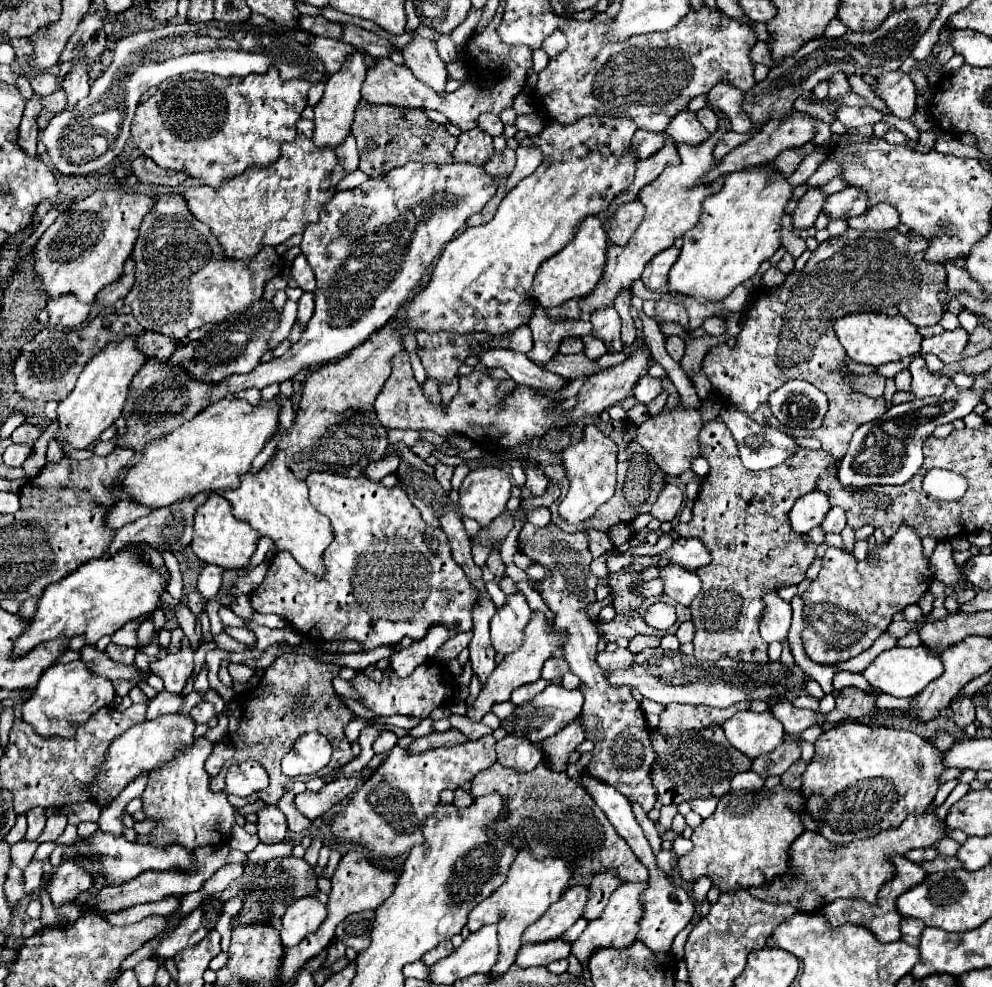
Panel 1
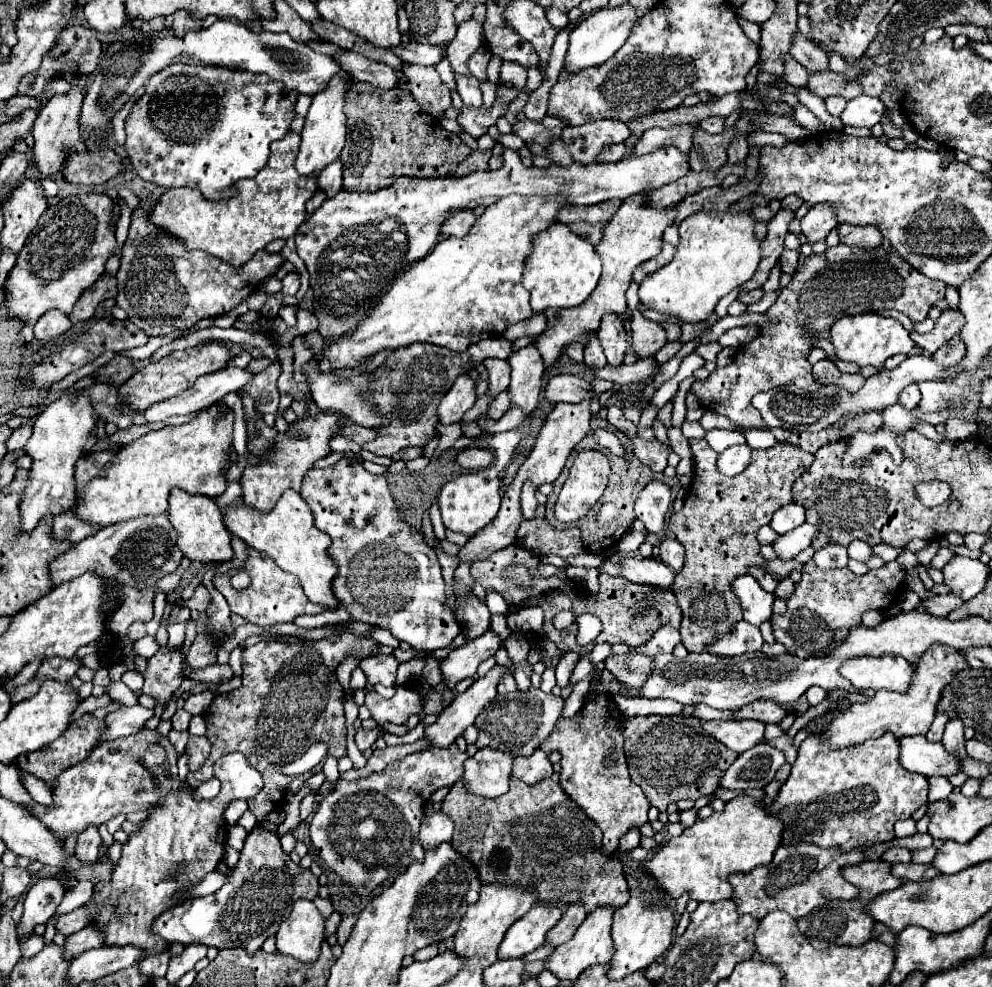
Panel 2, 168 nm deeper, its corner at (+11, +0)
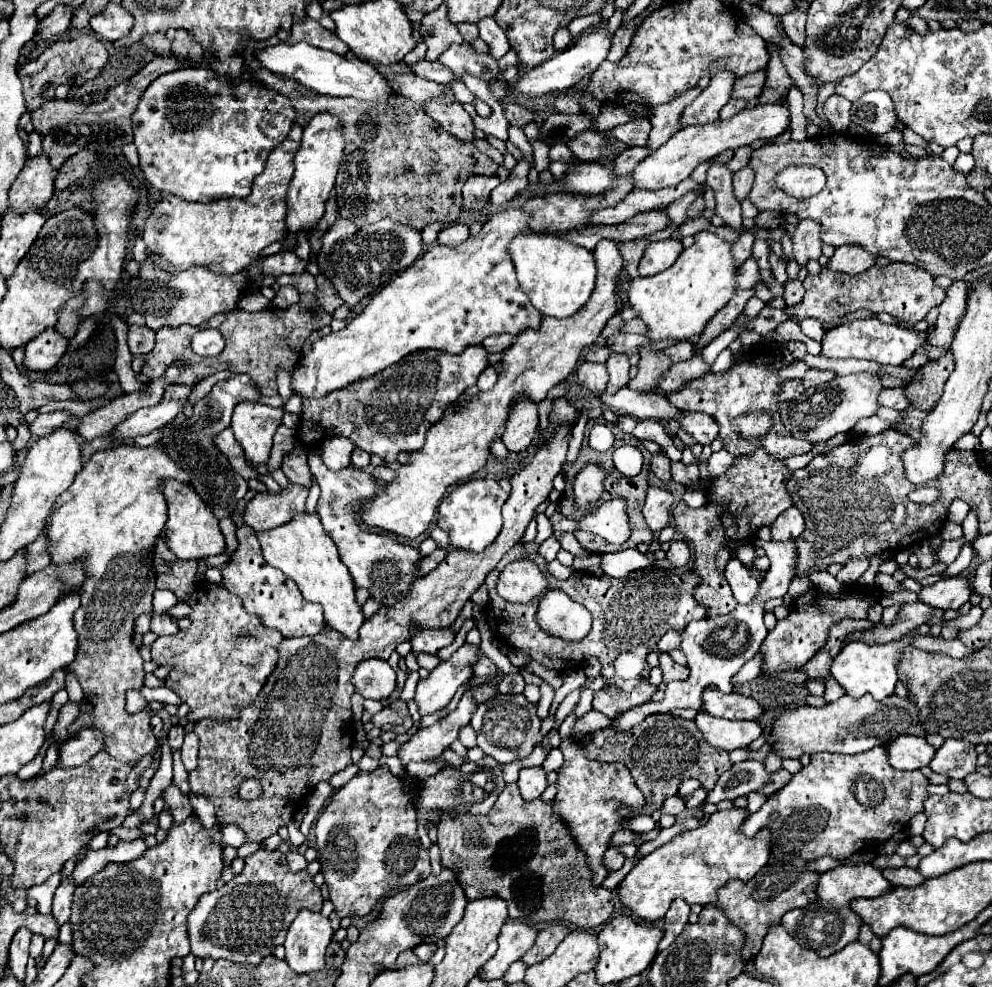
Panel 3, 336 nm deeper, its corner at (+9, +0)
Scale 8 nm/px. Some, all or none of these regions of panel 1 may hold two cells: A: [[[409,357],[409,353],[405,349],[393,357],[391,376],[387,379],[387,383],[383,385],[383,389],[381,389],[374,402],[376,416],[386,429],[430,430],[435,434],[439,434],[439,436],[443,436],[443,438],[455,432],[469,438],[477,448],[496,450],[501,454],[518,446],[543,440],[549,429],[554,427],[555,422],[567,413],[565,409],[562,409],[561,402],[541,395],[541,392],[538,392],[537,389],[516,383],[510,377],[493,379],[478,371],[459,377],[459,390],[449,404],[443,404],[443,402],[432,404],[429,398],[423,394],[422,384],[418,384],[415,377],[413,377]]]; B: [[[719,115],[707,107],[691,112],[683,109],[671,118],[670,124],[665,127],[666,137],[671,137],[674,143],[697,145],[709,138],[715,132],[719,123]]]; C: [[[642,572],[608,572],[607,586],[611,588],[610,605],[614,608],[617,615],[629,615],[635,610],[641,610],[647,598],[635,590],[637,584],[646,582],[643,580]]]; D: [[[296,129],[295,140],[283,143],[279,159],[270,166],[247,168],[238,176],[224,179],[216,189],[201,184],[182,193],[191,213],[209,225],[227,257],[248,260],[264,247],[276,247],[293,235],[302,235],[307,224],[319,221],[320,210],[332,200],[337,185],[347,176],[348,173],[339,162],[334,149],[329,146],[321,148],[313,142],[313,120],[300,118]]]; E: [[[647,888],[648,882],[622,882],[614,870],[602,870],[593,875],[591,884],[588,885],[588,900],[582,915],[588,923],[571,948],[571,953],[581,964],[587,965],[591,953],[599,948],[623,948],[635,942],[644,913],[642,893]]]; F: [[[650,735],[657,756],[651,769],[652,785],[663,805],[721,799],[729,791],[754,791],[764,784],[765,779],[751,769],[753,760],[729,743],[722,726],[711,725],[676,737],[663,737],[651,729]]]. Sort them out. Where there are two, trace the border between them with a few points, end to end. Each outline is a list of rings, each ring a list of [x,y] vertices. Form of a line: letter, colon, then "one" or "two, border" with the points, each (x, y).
A: one
B: two, border (695, 112), (696, 119), (710, 132)
C: one
D: one
E: two, border (623, 882), (609, 896), (602, 912), (594, 919), (588, 921)
F: two, border (750, 769), (738, 773), (730, 781), (732, 790)

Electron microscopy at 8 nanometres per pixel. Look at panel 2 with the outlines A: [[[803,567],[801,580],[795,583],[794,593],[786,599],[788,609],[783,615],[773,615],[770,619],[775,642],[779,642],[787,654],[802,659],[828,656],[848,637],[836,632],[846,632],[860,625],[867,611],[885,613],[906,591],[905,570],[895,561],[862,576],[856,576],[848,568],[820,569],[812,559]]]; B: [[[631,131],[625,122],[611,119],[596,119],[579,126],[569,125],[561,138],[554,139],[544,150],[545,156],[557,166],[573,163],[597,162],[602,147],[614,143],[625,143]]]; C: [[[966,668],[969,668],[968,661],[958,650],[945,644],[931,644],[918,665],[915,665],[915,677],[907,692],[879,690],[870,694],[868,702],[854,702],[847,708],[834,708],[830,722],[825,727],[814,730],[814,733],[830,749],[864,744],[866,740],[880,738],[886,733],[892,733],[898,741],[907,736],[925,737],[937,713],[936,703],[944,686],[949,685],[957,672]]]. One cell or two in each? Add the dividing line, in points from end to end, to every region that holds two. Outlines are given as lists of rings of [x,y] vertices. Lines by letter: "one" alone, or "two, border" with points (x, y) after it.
A: one
B: one
C: one

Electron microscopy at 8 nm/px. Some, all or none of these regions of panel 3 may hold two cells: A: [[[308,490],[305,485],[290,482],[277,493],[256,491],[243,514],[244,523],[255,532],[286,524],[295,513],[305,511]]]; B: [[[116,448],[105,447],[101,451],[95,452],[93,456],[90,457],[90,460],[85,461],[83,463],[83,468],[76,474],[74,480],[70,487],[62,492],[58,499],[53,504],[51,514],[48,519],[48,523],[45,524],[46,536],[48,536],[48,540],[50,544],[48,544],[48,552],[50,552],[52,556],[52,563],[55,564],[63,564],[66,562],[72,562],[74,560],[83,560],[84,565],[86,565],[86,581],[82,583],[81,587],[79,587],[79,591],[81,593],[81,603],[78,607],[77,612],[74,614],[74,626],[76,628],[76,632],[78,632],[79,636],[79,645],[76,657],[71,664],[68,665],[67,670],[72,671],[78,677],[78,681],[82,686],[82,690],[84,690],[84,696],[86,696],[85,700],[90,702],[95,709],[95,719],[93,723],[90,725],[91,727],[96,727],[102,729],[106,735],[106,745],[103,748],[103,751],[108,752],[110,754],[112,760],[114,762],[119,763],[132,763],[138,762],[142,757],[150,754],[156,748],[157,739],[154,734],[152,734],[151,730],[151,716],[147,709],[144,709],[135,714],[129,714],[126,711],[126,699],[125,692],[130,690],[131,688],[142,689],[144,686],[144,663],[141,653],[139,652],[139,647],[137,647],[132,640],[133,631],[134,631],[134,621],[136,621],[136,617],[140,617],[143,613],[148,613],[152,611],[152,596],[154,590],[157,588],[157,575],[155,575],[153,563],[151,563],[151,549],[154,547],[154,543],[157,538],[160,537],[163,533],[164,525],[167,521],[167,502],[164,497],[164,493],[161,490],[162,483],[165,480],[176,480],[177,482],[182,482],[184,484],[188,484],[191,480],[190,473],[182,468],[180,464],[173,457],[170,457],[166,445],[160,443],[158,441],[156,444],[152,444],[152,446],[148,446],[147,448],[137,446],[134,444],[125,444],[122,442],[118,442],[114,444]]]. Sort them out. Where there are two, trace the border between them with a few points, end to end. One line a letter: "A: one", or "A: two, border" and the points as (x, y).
A: one
B: one

